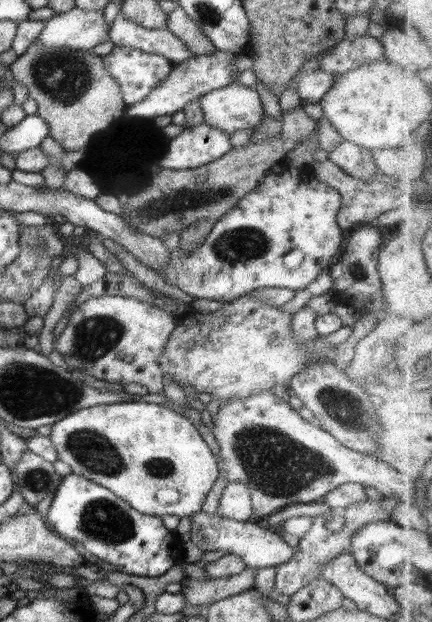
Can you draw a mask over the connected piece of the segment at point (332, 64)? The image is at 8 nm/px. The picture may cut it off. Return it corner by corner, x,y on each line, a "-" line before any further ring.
368,35
344,38
333,45
321,60
320,70
334,75
344,74
361,65
370,65
375,61
384,61
387,57
380,40

